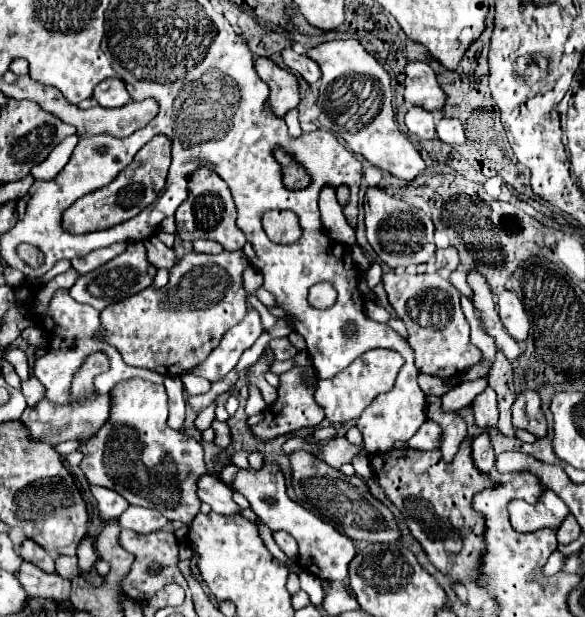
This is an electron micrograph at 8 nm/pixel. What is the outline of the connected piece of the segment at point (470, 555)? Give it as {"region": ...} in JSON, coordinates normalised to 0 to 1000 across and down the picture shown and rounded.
{"region":[[[797,710],[776,742],[773,752],[762,752],[756,746],[752,729],[735,729],[735,733],[718,733],[704,726],[684,726],[684,729],[667,729],[656,736],[632,736],[632,755],[660,797],[660,804],[670,810],[670,817],[691,833],[691,843],[701,856],[701,865],[721,882],[732,908],[773,943],[793,943],[793,940],[814,940],[817,930],[817,914],[827,898],[827,840],[824,833],[807,827],[807,804],[827,791],[841,791],[848,781],[841,781],[834,771],[821,768],[810,759],[810,749],[803,742],[803,713]]]}

